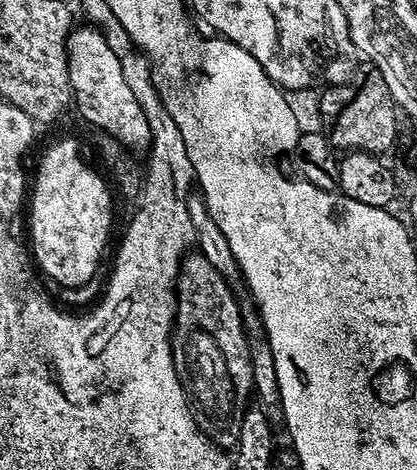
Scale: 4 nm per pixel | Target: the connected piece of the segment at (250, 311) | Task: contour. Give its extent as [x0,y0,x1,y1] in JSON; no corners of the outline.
[187,197,284,427]

